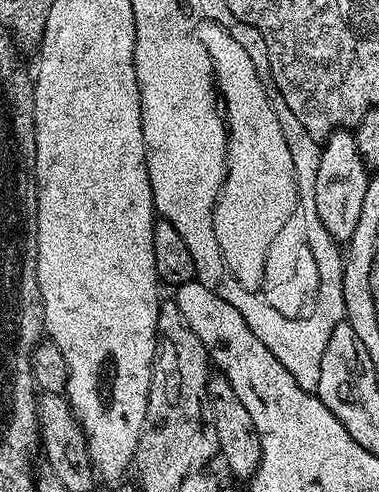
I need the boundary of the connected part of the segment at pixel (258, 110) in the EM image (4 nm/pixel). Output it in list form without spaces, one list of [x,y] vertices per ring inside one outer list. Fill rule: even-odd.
[[[200,20],[195,34],[197,39],[201,39],[205,51],[209,51],[209,59],[215,68],[217,93],[227,126],[227,176],[223,179],[223,190],[215,201],[213,231],[217,231],[217,247],[221,247],[221,259],[227,264],[227,270],[235,276],[242,289],[255,291],[263,281],[267,252],[275,236],[286,227],[287,220],[297,213],[299,192],[293,175],[293,157],[289,155],[285,135],[281,135],[277,111],[273,111],[273,103],[269,103],[269,95],[265,95],[265,87],[261,87],[261,79],[257,79],[257,67],[253,67],[253,59],[249,59],[245,47],[241,47],[241,43],[229,35],[227,25],[219,25],[215,21]]]

